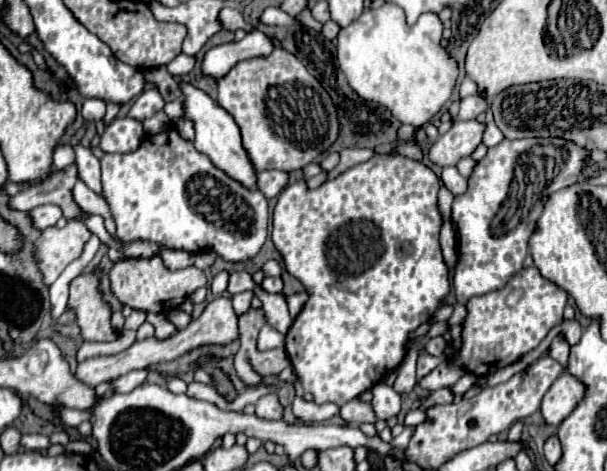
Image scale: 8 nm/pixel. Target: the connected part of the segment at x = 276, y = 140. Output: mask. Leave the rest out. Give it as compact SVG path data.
M276 47L276 51L268 55L264 63L240 63L240 67L234 67L218 83L216 101L222 109L226 109L234 117L236 125L240 127L242 145L248 153L254 171L278 169L278 171L292 173L296 169L302 169L308 163L316 161L320 153L324 153L338 137L338 119L336 119L336 107L332 99L328 99L328 93L306 71L306 67L282 47Z

